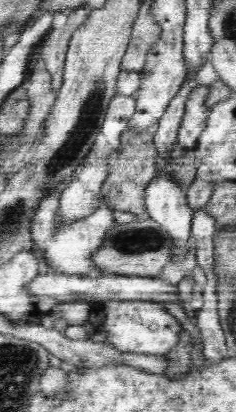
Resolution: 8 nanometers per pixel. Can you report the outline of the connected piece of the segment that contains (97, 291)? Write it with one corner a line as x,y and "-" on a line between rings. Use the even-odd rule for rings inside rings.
49,272
36,275
28,283
28,292
37,302
41,301
41,299
67,300
72,297
91,296
103,300
115,298
118,300
148,299
154,302
169,301
169,303
177,303
177,305
181,306
178,284
171,284
171,282
161,278
133,275
104,274
79,277
78,275
59,275

